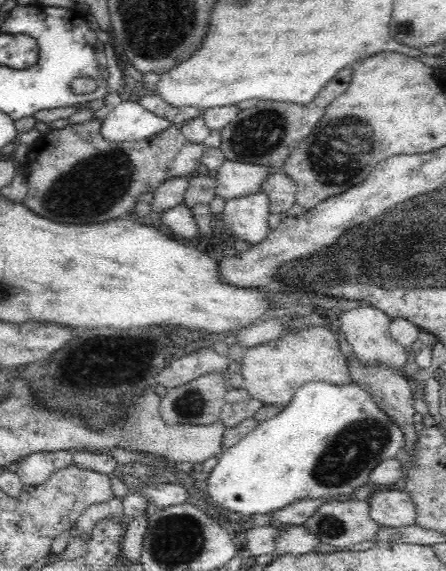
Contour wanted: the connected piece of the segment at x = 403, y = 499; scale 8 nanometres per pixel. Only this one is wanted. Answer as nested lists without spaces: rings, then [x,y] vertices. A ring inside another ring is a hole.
[[[399,486],[379,491],[367,501],[371,518],[381,527],[399,528],[416,523],[415,501]]]

